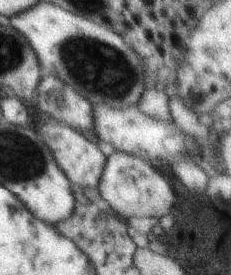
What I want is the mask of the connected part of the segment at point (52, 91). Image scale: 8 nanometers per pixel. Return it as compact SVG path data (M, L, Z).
M43 73L37 93L41 93L39 107L53 115L53 119L79 129L83 133L93 131L93 104L70 85Z

